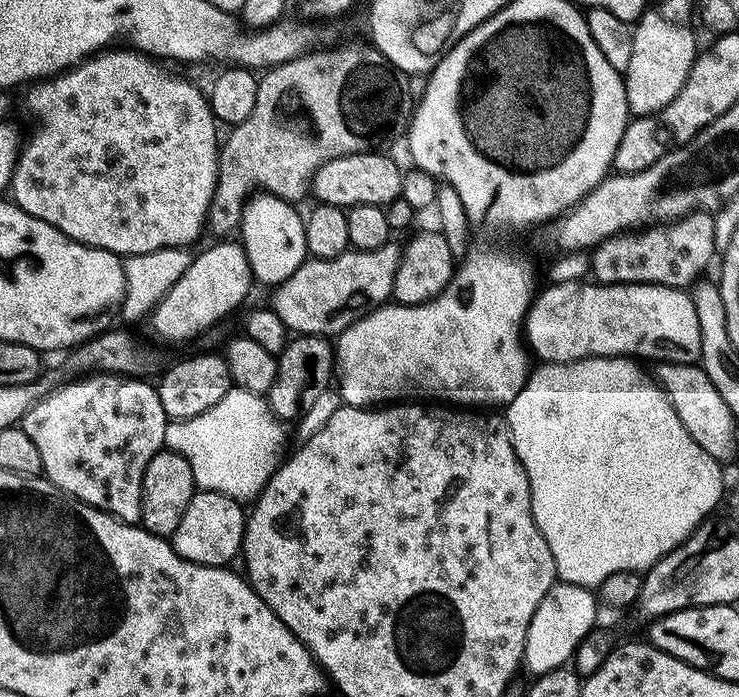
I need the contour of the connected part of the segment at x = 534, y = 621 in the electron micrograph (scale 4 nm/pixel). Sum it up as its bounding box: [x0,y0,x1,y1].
[523,580,598,675]

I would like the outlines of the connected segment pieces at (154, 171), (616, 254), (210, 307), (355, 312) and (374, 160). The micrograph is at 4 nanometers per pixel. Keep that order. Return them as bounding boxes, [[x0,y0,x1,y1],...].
[[10,46,220,258],[591,212,717,289],[150,242,254,344],[270,242,401,337],[310,151,403,210]]

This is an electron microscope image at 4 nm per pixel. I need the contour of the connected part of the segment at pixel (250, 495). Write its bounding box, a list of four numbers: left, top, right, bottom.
[164,386,286,502]

